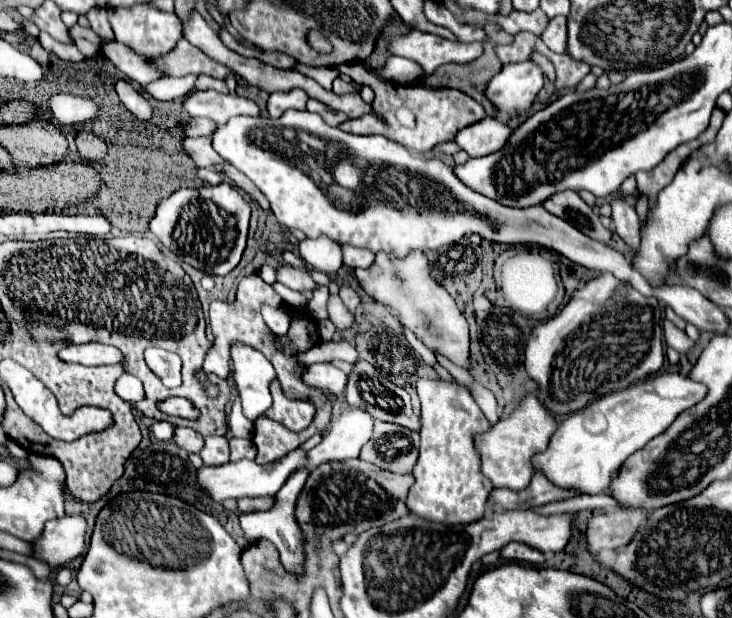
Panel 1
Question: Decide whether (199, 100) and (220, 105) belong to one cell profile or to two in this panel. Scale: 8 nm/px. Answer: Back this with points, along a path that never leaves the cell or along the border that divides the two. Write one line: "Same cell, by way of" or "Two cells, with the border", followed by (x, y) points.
Same cell, by way of (210, 97)

